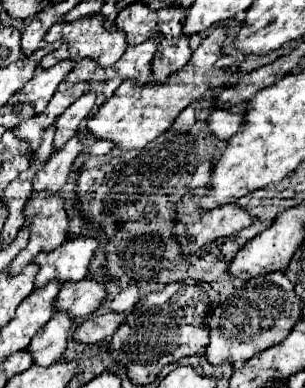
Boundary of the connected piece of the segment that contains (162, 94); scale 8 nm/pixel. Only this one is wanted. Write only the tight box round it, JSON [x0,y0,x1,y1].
[86,28,230,150]

